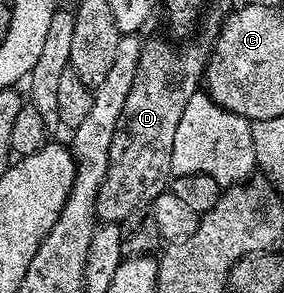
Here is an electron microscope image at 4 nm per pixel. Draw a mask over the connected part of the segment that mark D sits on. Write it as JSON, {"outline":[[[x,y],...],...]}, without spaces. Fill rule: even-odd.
{"outline":[[[148,38],[143,44],[141,57],[137,61],[137,74],[133,77],[129,97],[125,97],[125,109],[121,109],[121,117],[115,122],[113,141],[107,150],[107,172],[95,202],[95,214],[100,224],[122,224],[134,211],[154,204],[155,199],[168,190],[173,175],[171,158],[177,124],[181,122],[181,113],[185,113],[185,105],[189,105],[189,97],[197,94],[204,82],[209,58],[208,48],[206,51],[201,44],[191,42],[183,41],[176,45],[174,42],[166,43],[163,39]]]}

